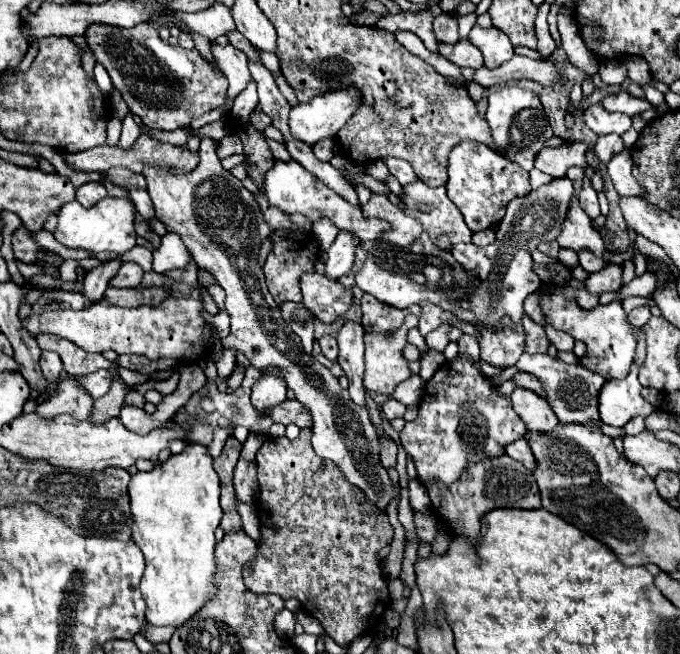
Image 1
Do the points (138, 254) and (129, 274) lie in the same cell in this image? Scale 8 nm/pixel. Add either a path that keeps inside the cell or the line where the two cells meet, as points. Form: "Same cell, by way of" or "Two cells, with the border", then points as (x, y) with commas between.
Two cells, with the border (123, 263), (137, 263), (137, 265), (140, 265), (142, 267), (145, 273)

